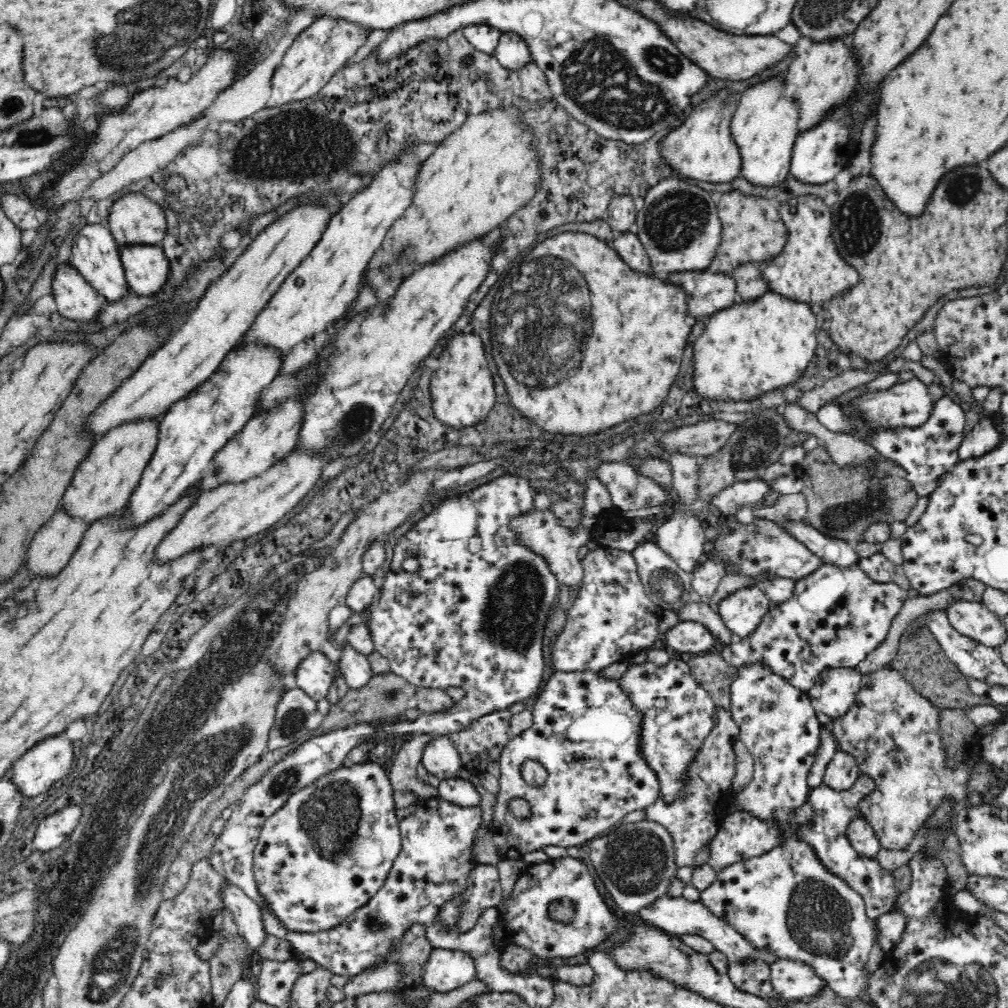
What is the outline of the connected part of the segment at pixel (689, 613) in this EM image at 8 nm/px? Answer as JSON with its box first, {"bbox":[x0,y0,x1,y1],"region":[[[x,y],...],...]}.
{"bbox":[675,600,733,646],"region":[[[704,600],[686,602],[675,613],[679,622],[700,622],[700,624],[706,626],[717,641],[721,641],[721,646],[724,646],[724,643],[730,644],[733,640],[732,632],[724,625],[715,606],[709,602]]]}

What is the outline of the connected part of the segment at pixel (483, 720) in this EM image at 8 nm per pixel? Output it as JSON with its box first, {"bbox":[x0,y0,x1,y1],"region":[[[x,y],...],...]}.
{"bbox":[455,710,510,773],"region":[[[496,710],[476,718],[472,724],[455,734],[461,765],[471,773],[484,772],[486,764],[499,761],[503,746],[508,744],[510,713]]]}

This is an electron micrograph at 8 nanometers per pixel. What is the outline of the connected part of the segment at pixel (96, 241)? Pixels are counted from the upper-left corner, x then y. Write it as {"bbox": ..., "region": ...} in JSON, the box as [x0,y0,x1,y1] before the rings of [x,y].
{"bbox":[70,224,129,302],"region":[[[87,224],[82,226],[76,236],[72,238],[72,260],[70,264],[76,268],[76,271],[82,275],[92,286],[94,290],[98,290],[107,300],[116,302],[121,300],[128,292],[129,288],[124,279],[124,268],[122,267],[120,257],[118,256],[118,246],[110,229],[107,225]]]}

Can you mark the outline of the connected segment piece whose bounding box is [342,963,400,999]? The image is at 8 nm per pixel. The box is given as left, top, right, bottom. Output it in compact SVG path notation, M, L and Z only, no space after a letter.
M388 963L382 965L373 971L364 971L348 979L348 982L342 986L344 998L356 998L360 994L370 992L388 992L392 990L400 980L398 965Z

